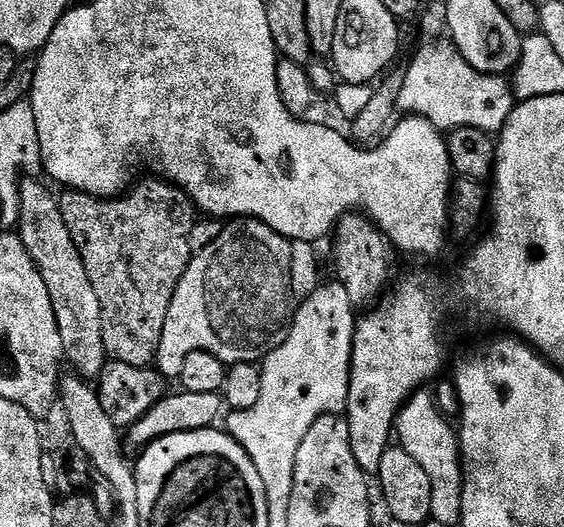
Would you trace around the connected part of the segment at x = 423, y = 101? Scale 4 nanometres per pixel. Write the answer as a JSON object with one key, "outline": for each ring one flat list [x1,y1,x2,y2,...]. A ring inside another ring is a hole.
{"outline":[[450,43,427,44,408,63,397,110,404,115,423,117,440,132,473,128,496,134,511,106,517,103,507,83,506,77,484,75,475,70]]}

